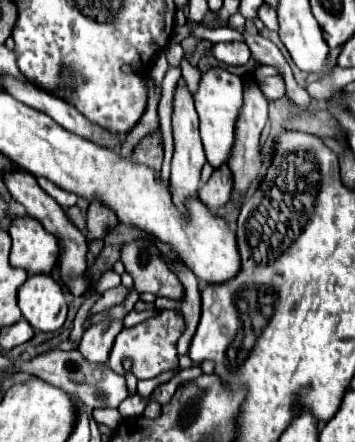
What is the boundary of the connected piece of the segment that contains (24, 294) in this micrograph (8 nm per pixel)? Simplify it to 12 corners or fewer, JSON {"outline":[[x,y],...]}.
{"outline":[[31,274],[19,288],[25,320],[41,332],[67,318],[61,286]]}

